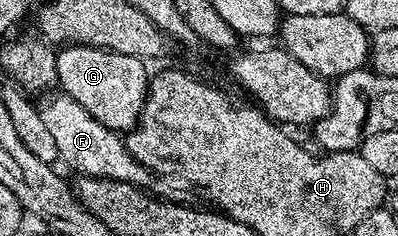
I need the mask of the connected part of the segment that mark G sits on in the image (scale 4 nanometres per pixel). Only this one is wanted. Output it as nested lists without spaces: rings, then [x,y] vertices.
[[[66,45],[58,51],[56,61],[58,87],[84,105],[109,131],[129,133],[138,124],[146,100],[148,74],[142,63],[145,62],[137,55],[106,51],[102,47]]]

